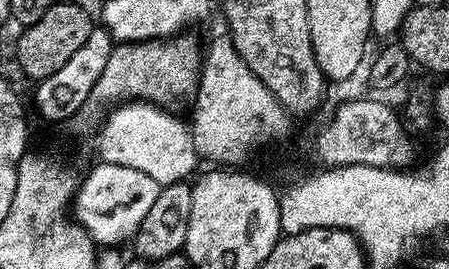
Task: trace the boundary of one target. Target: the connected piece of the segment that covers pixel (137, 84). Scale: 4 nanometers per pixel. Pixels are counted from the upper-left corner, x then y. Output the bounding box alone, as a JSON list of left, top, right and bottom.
[92,35,203,107]

